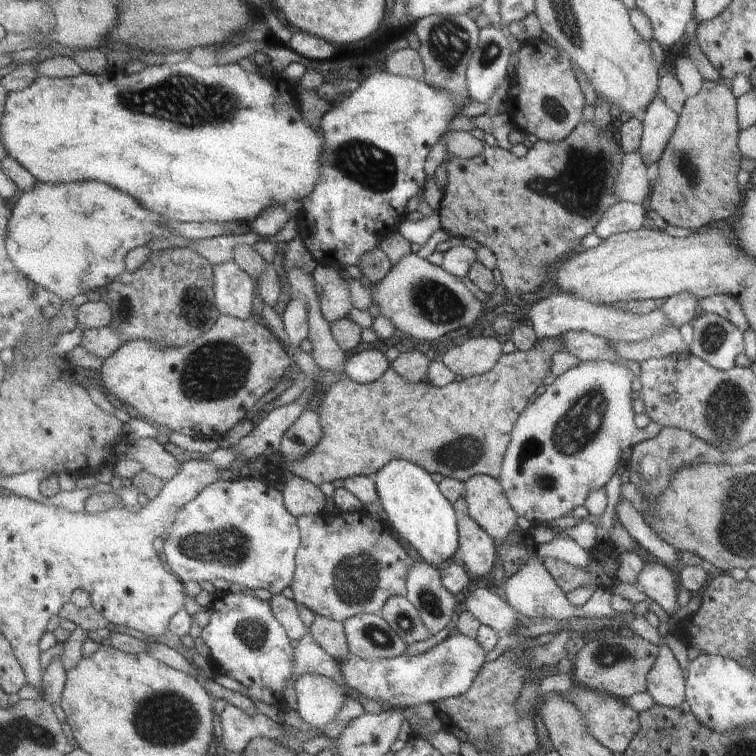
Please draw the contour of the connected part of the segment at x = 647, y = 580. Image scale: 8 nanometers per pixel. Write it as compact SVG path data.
M657 562L644 563L635 584L647 598L664 605L666 614L669 616L675 614L680 608L675 595L677 585L674 568L668 568Z

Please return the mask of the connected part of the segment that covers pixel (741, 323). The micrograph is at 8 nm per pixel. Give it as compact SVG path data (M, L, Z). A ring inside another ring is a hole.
M719 293L718 295L702 298L697 303L694 318L711 313L729 321L741 332L748 327L748 322L741 307L734 301L732 296Z

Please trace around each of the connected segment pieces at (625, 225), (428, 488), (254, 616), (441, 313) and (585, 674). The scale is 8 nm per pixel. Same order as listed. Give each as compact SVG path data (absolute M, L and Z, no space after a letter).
M619 201L602 216L593 234L603 240L617 233L639 230L645 216L646 212L640 204Z
M394 459L381 471L378 471L373 480L388 521L401 537L403 537L416 551L419 559L428 564L442 564L451 562L455 552L460 550L460 533L458 530L457 510L455 506L441 492L440 484L431 478L431 474L413 461Z
M248 589L239 594L226 591L216 595L208 609L211 613L210 622L202 629L201 637L210 649L213 662L221 667L227 676L246 687L251 700L260 700L267 707L275 706L284 713L289 711L284 692L288 681L294 678L294 668L296 667L294 647L291 646L291 639L286 628L274 615L269 600L261 601L259 598L255 598Z
M409 254L399 260L395 264L389 275L383 281L380 281L377 286L373 286L372 298L375 309L384 315L399 331L406 333L419 340L436 340L449 334L454 330L459 330L463 327L475 326L484 316L483 304L469 288L463 283L463 279L449 273L442 266L437 266L429 260L416 256L416 254Z
M604 634L599 639L584 644L571 656L571 680L581 687L602 692L626 702L631 694L645 692L645 676L657 655L657 647L634 634L621 637Z

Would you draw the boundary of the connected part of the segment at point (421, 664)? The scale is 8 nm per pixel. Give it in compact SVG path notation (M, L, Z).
M463 633L448 636L422 653L405 653L378 661L352 654L350 659L338 664L342 679L338 689L344 694L345 702L349 699L361 704L376 701L384 710L405 709L409 713L419 704L436 707L442 700L465 695L474 686L485 660L487 652L482 644Z

